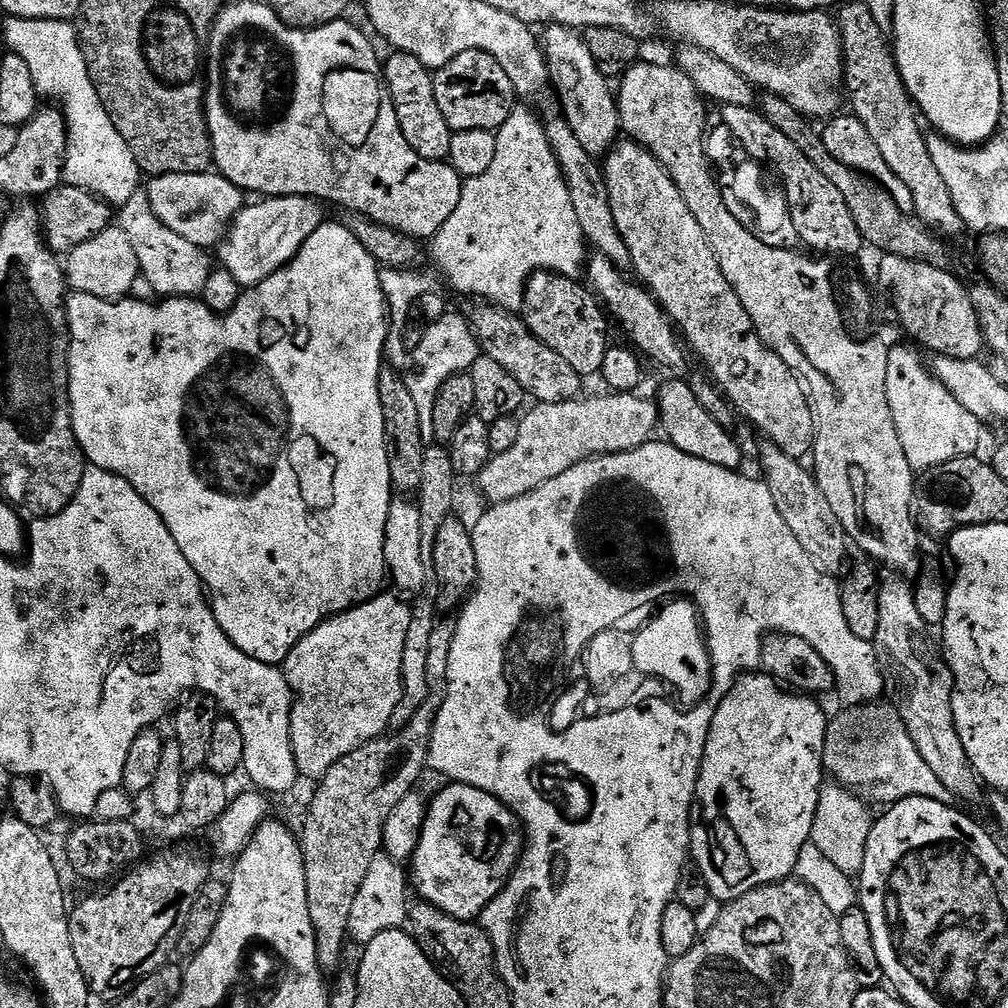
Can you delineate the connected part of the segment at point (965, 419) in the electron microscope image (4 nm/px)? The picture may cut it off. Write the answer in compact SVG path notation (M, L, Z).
M900 346L888 351L886 398L898 430L898 442L906 450L906 462L910 462L913 473L923 474L959 456L973 455L980 444L982 422L936 380L925 361L924 364L920 361L921 353L916 352Z

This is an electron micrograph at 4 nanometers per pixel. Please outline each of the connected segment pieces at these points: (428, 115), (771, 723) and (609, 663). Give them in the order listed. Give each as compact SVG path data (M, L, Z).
M393 51L391 55L389 60L383 61L382 67L388 93L394 102L394 114L398 114L398 126L402 126L402 138L410 142L414 154L433 162L447 161L453 131L436 105L433 73L410 54Z
M759 671L742 674L733 682L732 689L720 699L718 710L714 714L714 722L710 726L710 734L706 738L706 750L700 767L700 777L696 783L696 799L692 818L691 859L695 867L706 878L709 893L721 902L737 900L742 894L753 892L767 884L776 884L779 880L787 880L795 873L798 854L802 846L810 843L815 812L818 810L821 789L826 784L824 771L824 743L829 717L820 709L821 701L810 696L801 696L791 690L785 690L771 676Z
M622 634L596 635L588 642L588 668L590 668L590 714L614 714L634 712L634 704L644 702L644 698L656 698L664 702L664 692L652 686L650 676L642 676L634 660L634 650L630 656L628 636Z

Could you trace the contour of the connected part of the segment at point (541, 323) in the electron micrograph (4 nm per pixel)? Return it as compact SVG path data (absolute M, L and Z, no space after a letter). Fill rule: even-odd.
M533 272L532 277L524 285L522 319L532 335L537 336L546 346L550 346L550 350L554 350L554 354L566 358L566 362L570 362L570 366L574 366L574 370L581 378L595 377L602 366L602 358L606 358L610 347L608 326L604 322L606 312L599 299L583 283L581 283L582 285L576 283L580 282L560 276L557 272Z

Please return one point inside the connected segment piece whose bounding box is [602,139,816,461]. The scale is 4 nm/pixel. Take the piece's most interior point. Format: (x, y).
(676, 264)

